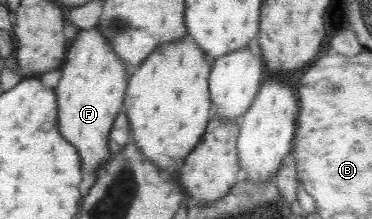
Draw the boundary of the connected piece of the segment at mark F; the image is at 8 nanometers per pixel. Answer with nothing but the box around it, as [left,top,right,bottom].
[54,27,130,175]

